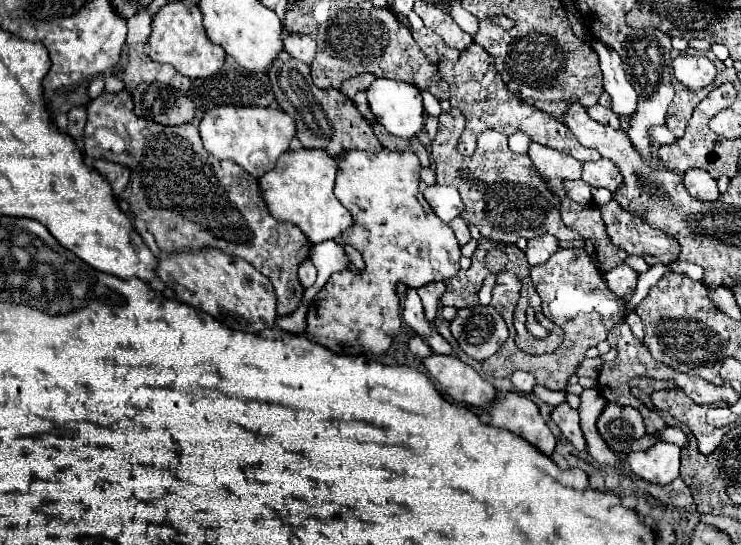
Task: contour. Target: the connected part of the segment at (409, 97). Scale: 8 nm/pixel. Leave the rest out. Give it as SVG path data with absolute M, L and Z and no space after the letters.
M376 78L366 90L376 120L394 136L416 138L424 126L420 90L412 84Z

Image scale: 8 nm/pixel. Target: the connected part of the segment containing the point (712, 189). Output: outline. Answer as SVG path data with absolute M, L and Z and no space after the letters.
M686 170L682 174L684 178L684 186L688 190L690 196L694 196L696 200L702 202L712 202L720 196L718 188L716 188L716 180L706 172L706 170Z

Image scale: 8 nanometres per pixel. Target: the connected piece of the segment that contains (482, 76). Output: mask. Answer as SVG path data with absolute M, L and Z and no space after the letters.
M470 44L456 62L438 62L438 72L440 76L448 82L450 86L450 104L454 108L460 108L466 116L466 128L458 140L458 152L464 156L472 156L476 150L476 136L488 128L498 130L506 136L522 130L530 134L534 142L540 142L544 146L550 146L554 150L560 150L580 162L586 160L598 160L600 154L596 150L584 148L580 142L576 142L576 136L570 132L570 128L552 118L548 112L538 110L536 106L526 104L520 100L516 94L512 94L506 84L502 82L500 74L494 68L494 58L484 50L480 44Z

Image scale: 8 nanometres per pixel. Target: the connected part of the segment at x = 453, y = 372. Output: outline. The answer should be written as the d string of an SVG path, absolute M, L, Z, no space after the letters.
M432 354L422 362L430 376L440 384L442 392L454 402L488 408L496 400L496 388L456 356Z

